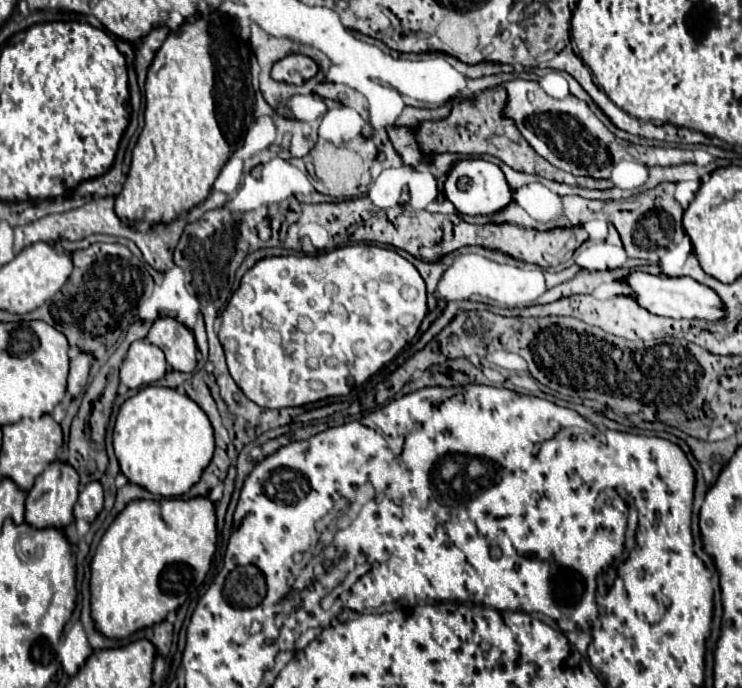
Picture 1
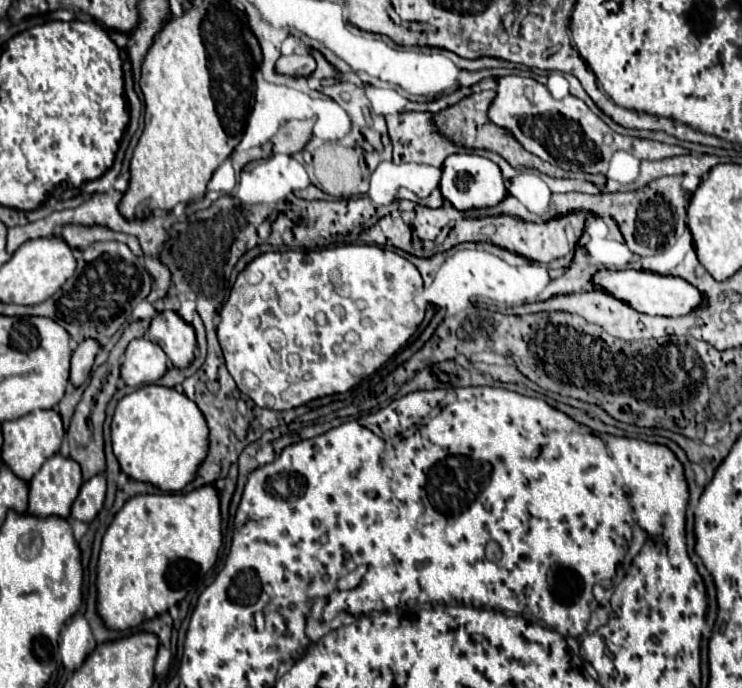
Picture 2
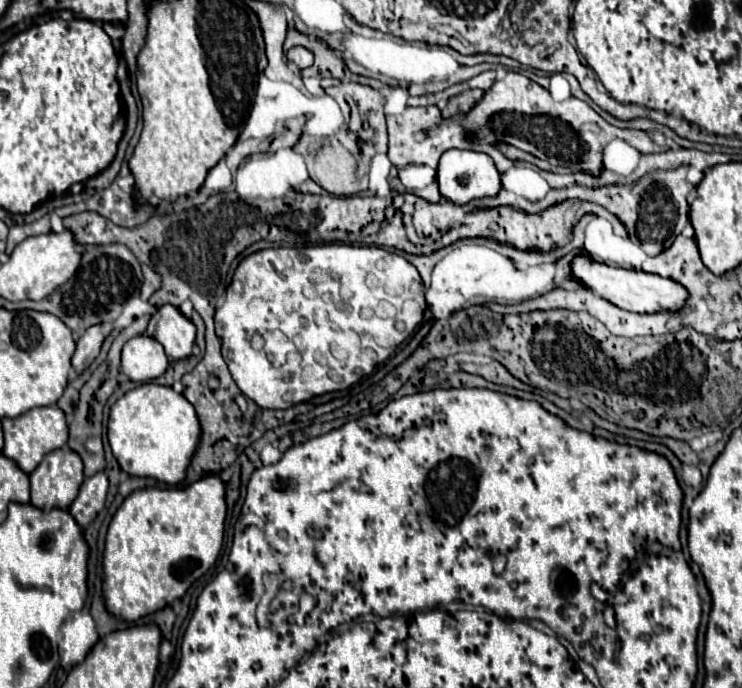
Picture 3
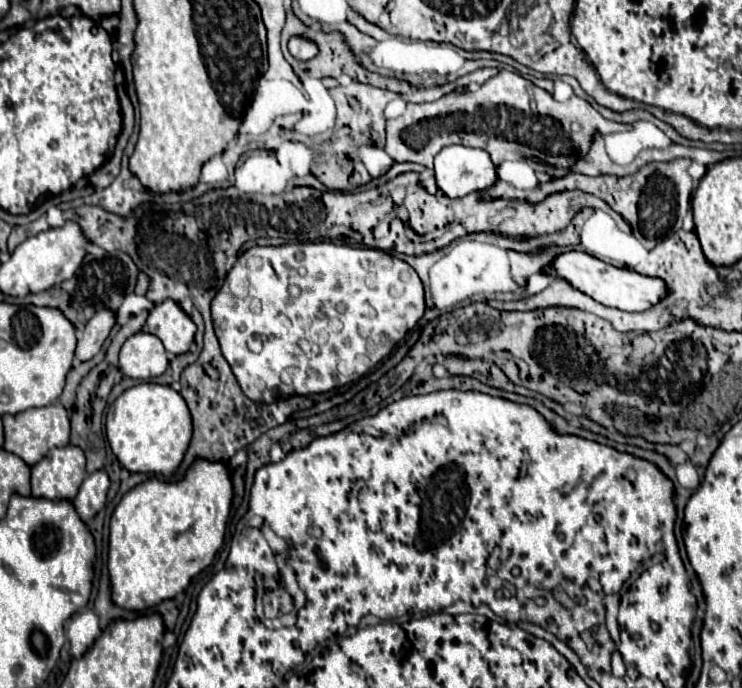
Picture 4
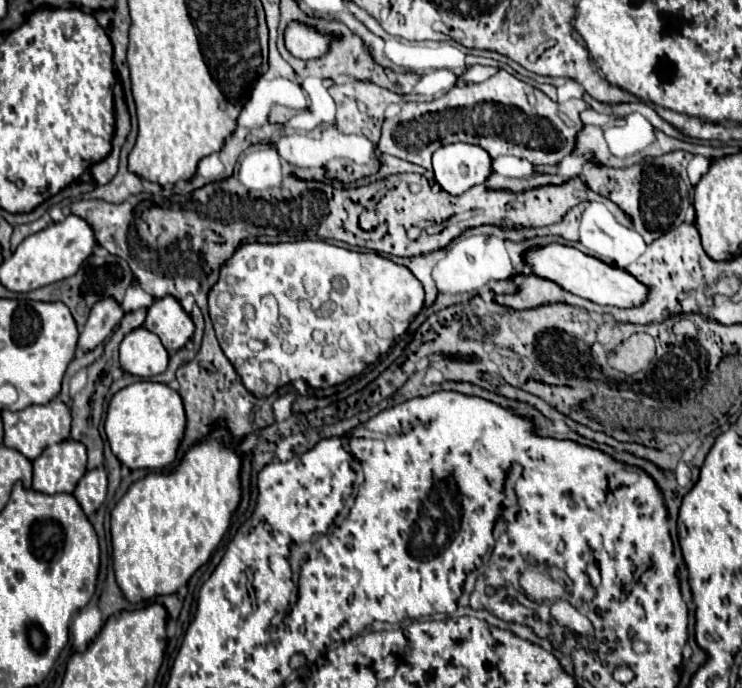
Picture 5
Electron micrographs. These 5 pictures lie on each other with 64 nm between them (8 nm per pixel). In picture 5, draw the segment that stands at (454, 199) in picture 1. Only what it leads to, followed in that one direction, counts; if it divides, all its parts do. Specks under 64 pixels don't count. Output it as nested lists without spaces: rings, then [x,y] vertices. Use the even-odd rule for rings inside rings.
[[[444,144],[432,156],[434,176],[442,190],[462,194],[468,188],[482,184],[492,172],[492,160],[478,144]]]

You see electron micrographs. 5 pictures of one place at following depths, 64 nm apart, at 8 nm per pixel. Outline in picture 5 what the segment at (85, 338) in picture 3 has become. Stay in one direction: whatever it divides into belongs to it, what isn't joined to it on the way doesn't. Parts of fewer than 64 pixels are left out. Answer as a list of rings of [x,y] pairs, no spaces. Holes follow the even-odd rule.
[[[106,296],[106,300],[98,300],[98,304],[94,304],[94,308],[90,310],[90,316],[80,334],[78,346],[84,352],[96,348],[112,334],[114,326],[122,320],[122,316],[124,316],[124,310],[118,304],[118,300],[114,300],[114,296]]]

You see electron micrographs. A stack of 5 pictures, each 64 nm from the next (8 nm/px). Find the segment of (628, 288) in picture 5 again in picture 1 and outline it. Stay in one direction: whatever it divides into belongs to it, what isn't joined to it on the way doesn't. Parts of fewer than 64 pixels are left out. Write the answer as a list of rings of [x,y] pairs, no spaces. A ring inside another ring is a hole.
[[[630,272],[622,278],[622,284],[630,288],[630,294],[636,302],[652,314],[668,316],[668,318],[704,318],[704,320],[720,320],[724,316],[720,298],[708,286],[698,284],[692,278],[670,278],[670,276],[654,276],[646,272]]]

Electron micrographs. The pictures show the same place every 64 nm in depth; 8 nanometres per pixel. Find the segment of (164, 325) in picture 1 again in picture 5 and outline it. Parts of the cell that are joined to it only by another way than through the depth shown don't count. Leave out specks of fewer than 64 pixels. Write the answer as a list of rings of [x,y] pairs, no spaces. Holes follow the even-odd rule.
[[[174,296],[154,300],[148,308],[144,328],[154,332],[168,352],[180,350],[194,334],[194,324]]]

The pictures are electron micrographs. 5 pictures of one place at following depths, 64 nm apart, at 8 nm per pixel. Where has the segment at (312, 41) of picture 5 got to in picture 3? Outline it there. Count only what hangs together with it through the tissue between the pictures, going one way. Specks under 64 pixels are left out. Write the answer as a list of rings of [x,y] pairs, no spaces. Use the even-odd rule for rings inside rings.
[[[302,46],[290,48],[288,54],[286,54],[286,58],[288,58],[288,62],[296,64],[298,68],[306,68],[306,66],[310,66],[314,62],[314,54],[308,48],[302,48]]]

